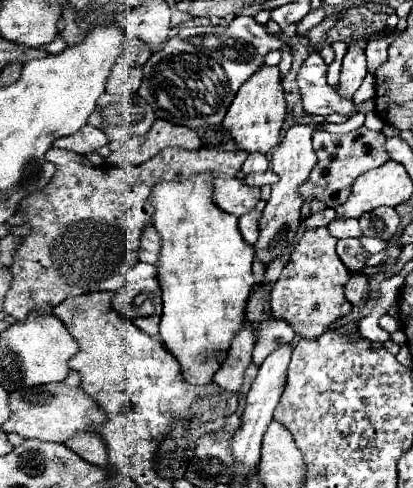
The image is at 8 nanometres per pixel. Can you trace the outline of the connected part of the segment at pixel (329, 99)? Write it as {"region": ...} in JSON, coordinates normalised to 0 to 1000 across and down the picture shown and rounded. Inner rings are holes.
{"region":[[[770,107],[751,111],[731,139],[722,143],[722,189],[726,205],[736,217],[741,234],[775,234],[775,238],[799,238],[809,230],[818,234],[857,234],[857,213],[852,205],[823,201],[809,180],[785,168],[785,123]]]}

